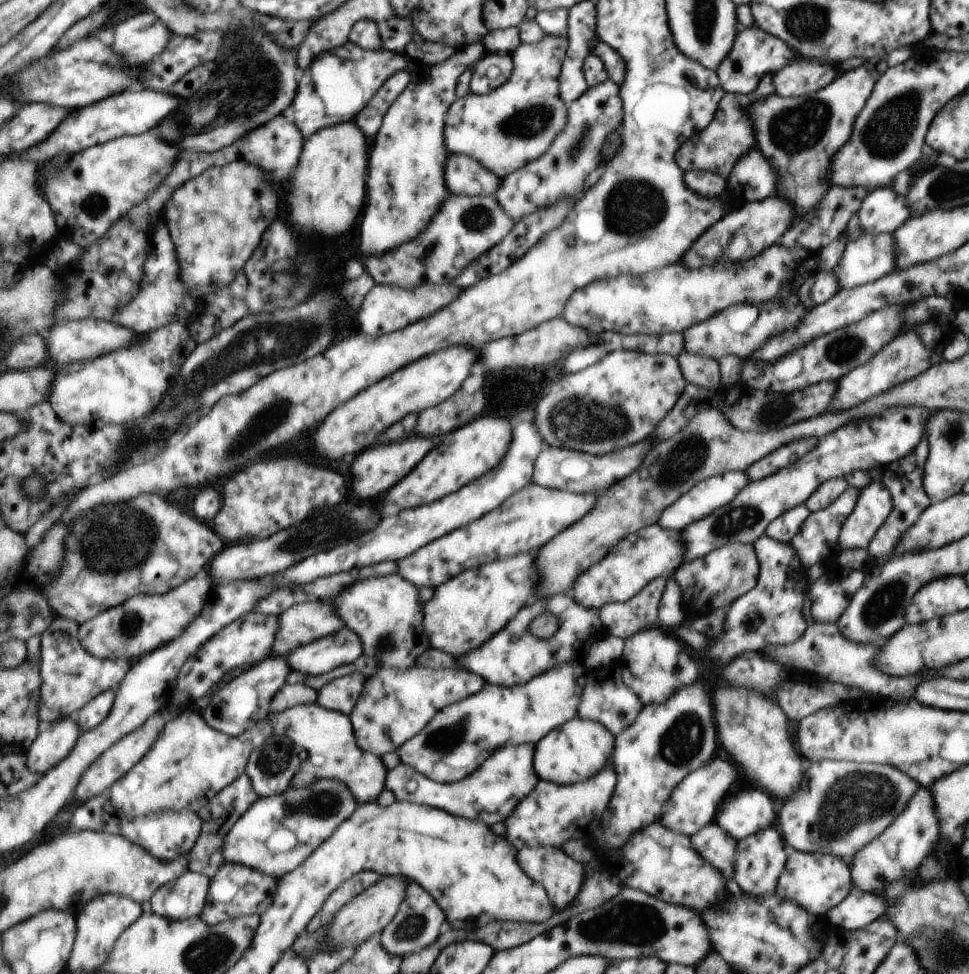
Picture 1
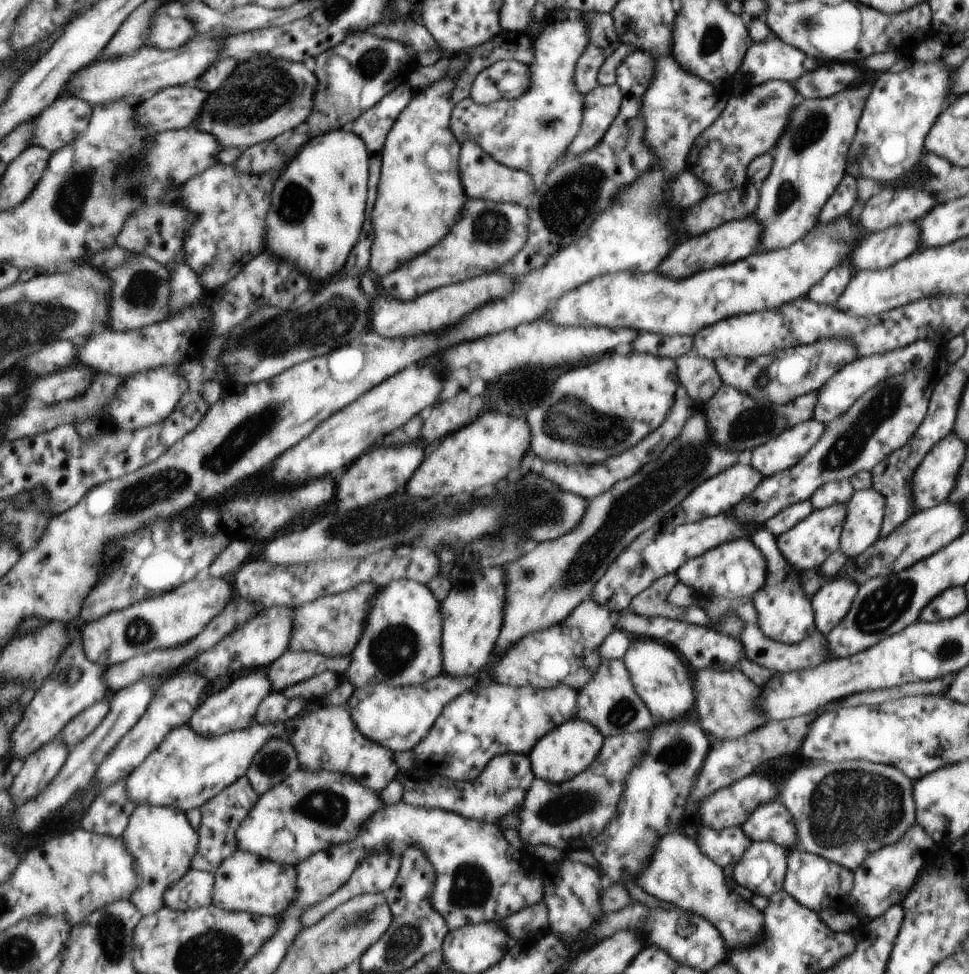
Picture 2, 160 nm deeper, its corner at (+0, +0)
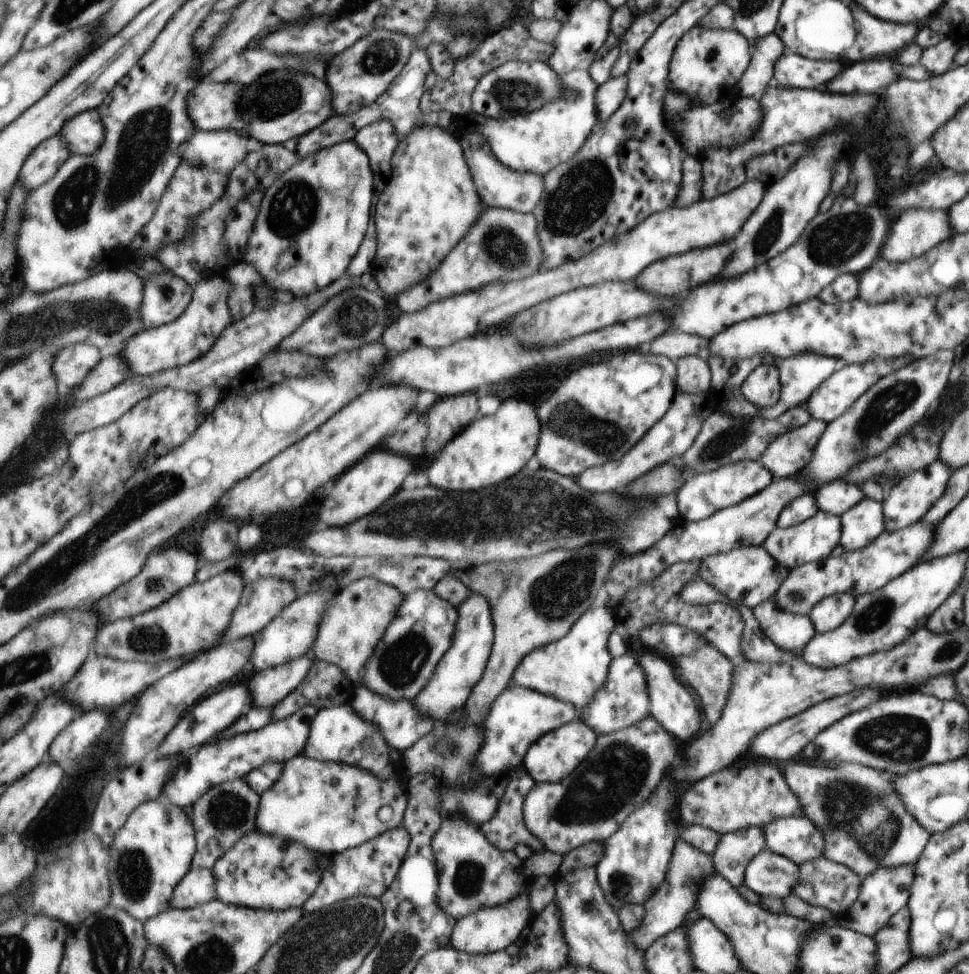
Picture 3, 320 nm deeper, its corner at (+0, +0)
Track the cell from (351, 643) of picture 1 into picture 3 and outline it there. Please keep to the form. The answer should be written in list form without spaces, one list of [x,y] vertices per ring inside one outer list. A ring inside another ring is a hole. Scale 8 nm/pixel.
[[[312,655],[295,658],[275,669],[255,673],[247,684],[251,708],[274,709],[309,676],[314,669],[316,659]]]

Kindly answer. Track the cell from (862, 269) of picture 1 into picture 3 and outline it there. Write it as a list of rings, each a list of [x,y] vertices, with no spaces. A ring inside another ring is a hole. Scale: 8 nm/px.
[[[907,208],[892,222],[895,222],[895,226],[890,226],[889,236],[883,242],[882,248],[883,260],[887,262],[903,262],[917,258],[953,235],[945,210]]]

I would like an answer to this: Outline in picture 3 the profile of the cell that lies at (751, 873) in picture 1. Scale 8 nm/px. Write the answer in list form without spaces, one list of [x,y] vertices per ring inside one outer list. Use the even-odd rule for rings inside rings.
[[[764,848],[751,858],[743,874],[743,885],[758,897],[783,899],[789,896],[797,878],[797,866],[790,859]]]

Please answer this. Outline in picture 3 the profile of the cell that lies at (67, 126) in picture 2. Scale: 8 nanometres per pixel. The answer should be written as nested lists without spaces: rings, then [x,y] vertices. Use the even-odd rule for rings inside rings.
[[[95,110],[87,114],[79,114],[79,118],[69,120],[69,126],[65,126],[65,132],[69,134],[67,140],[75,154],[89,156],[97,152],[103,144],[103,122]]]

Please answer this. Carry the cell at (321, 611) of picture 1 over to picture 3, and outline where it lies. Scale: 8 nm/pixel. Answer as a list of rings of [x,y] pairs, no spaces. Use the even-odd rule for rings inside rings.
[[[372,577],[353,582],[327,606],[311,655],[315,659],[339,666],[356,686],[364,687],[363,670],[367,669],[367,664],[374,658],[375,650],[378,650],[379,642],[383,641],[387,628],[398,617],[399,608],[405,600],[403,596],[398,587]]]

